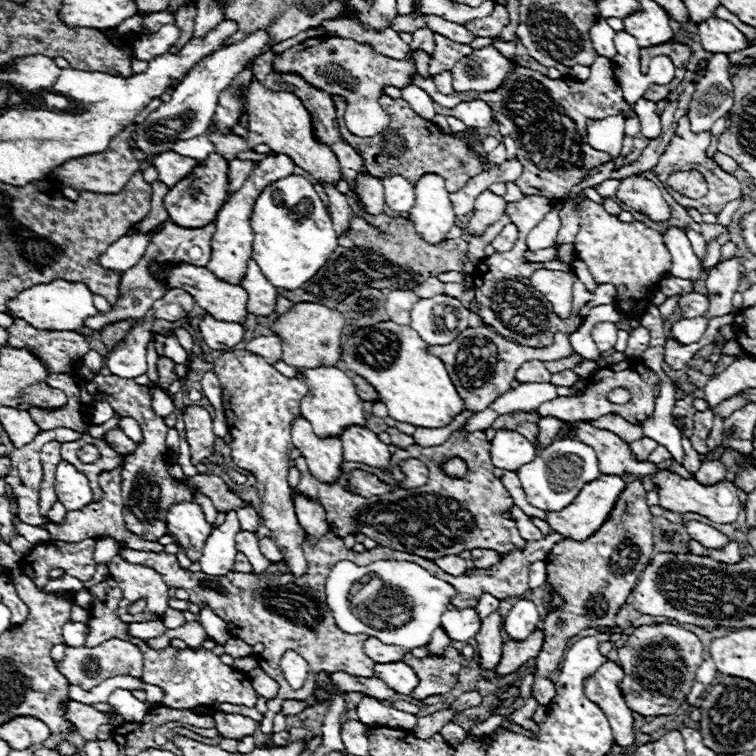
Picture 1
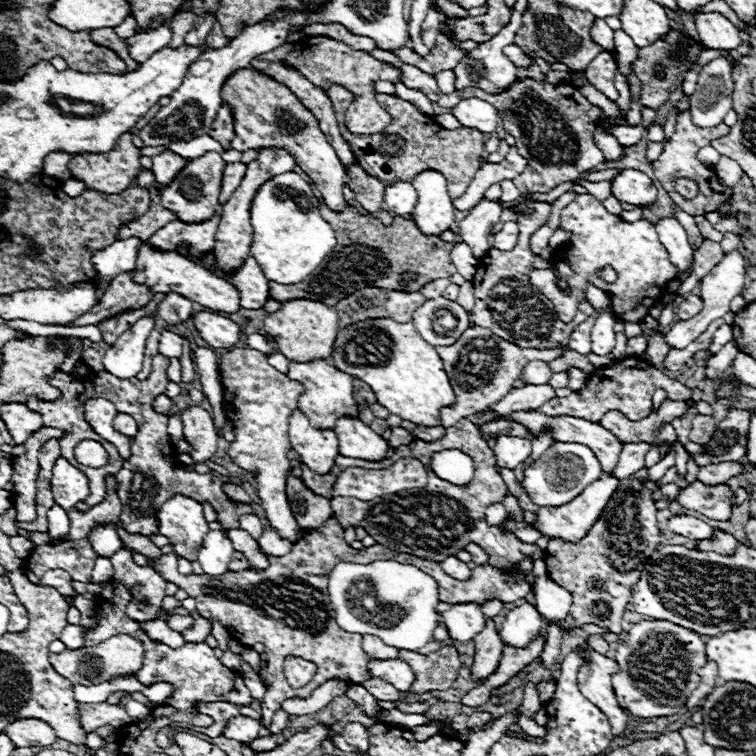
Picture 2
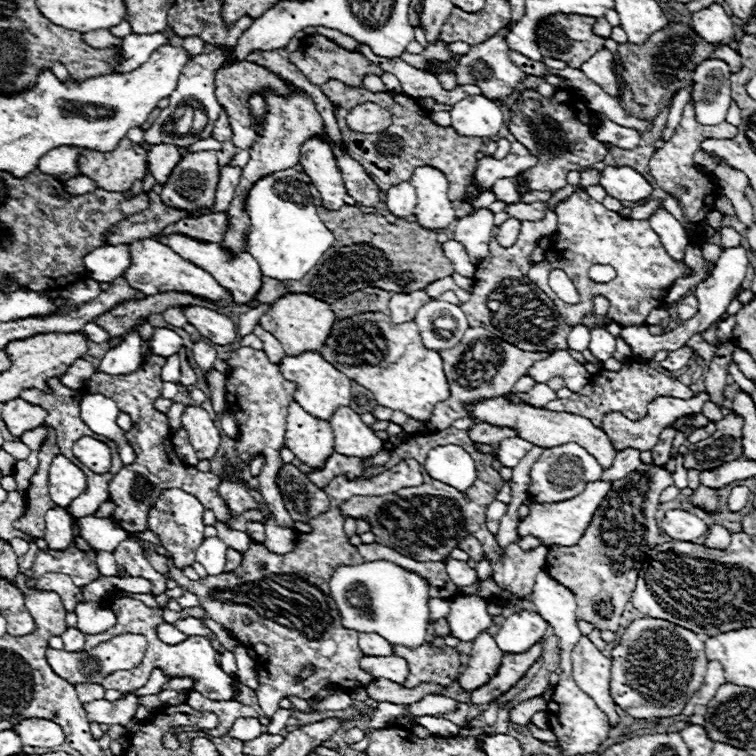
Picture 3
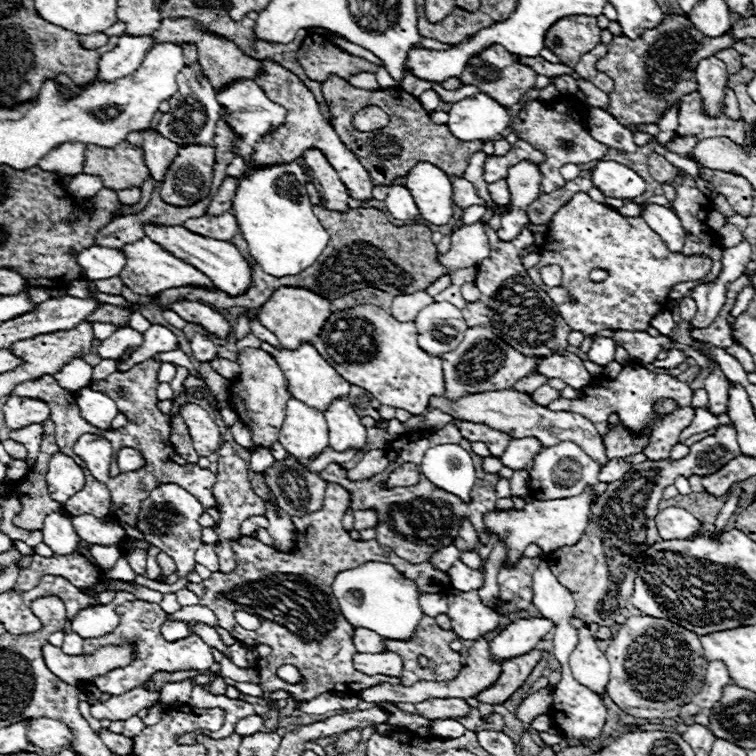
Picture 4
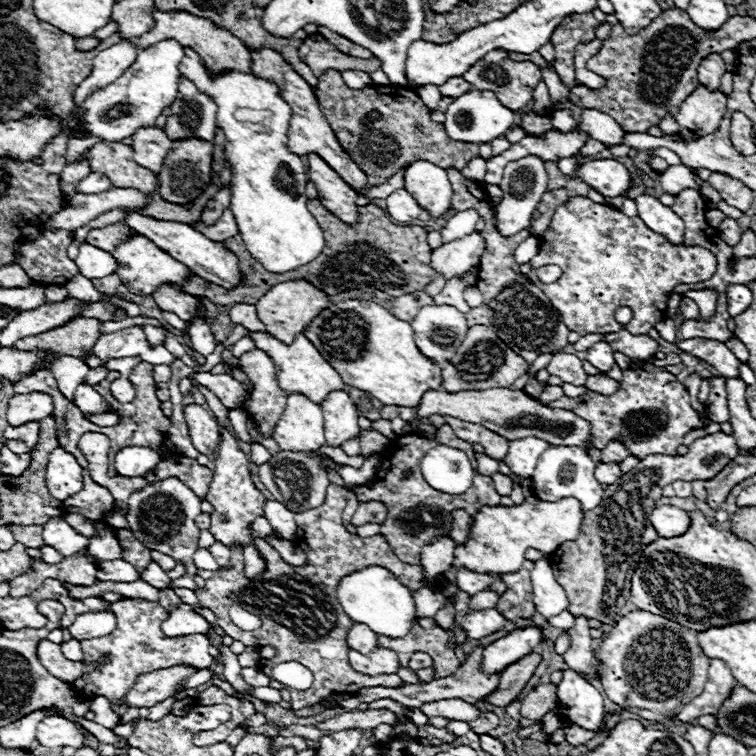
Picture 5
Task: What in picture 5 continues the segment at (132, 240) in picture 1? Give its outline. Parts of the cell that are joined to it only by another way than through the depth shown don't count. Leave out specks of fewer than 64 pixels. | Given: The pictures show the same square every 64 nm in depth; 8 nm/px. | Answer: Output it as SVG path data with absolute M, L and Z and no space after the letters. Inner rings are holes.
M80 244L78 250L80 254L76 258L76 266L80 274L84 274L86 278L102 278L102 276L114 274L118 264L110 252L104 252L90 244Z

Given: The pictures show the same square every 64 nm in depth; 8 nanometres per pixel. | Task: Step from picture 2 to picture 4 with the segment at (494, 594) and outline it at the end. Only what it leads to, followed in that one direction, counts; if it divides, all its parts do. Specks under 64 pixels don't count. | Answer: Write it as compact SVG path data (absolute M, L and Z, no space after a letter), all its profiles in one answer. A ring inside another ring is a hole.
M402 464L402 466L390 476L388 484L390 484L390 486L408 486L408 484L418 482L418 476L420 476L420 472L418 472L418 468L416 468L414 464ZM330 482L326 488L326 500L322 510L316 510L306 516L296 516L296 550L292 554L280 554L274 548L262 544L256 538L244 536L242 540L232 542L236 552L236 570L230 574L216 572L212 578L204 580L202 584L188 584L202 606L208 606L222 628L226 628L236 640L244 646L266 644L272 648L270 658L260 658L256 668L258 672L270 670L260 674L262 688L266 690L286 690L298 702L310 702L324 692L360 692L364 688L376 684L400 684L400 678L384 678L384 676L366 676L360 674L352 666L352 654L356 652L354 646L344 642L344 614L338 608L338 602L332 598L326 606L332 582L340 570L352 570L362 566L364 562L388 562L400 570L406 578L412 578L422 592L432 594L446 594L452 584L446 572L436 570L432 564L410 564L398 558L388 546L380 544L378 540L352 540L350 534L342 528L342 514L350 504L350 492L342 486ZM304 588L306 590L304 590ZM312 600L318 602L318 608L312 606ZM246 610L260 618L262 626L258 630L244 630L236 624L232 612ZM272 662L272 664L270 664ZM282 664L298 666L304 676L306 684L286 684L276 676L276 668Z

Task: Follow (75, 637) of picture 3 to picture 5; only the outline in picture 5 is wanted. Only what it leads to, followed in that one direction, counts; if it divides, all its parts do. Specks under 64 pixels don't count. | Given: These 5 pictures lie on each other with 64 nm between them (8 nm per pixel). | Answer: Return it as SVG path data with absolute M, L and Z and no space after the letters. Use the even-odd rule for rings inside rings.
M70 640L70 642L64 642L62 644L62 654L66 658L72 658L72 662L82 662L84 660L84 652L80 648L80 642L78 640Z

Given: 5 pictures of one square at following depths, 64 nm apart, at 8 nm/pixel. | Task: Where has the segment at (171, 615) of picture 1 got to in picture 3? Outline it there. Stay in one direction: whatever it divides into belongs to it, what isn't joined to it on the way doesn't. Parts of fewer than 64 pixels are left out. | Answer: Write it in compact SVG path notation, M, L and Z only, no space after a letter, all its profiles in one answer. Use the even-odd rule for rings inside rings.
M186 618L186 620L178 620L178 622L174 622L174 626L178 626L184 634L188 634L188 636L204 636L204 638L208 638L208 634L210 634L210 630L200 622L200 620L196 620L196 618Z

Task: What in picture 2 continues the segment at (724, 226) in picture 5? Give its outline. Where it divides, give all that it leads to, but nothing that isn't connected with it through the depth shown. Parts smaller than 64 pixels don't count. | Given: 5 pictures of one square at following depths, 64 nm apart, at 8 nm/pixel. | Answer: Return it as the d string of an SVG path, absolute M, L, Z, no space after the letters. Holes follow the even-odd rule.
M726 232L720 244L722 244L722 250L724 250L724 252L730 252L730 250L738 250L738 248L742 246L742 242L740 242L738 234L734 234L734 232Z

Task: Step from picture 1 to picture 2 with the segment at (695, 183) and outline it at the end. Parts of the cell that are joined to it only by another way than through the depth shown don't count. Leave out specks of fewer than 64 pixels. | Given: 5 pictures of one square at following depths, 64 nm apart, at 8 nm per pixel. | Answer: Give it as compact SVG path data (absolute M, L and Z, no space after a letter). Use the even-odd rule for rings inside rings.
M680 178L680 180L674 182L674 188L676 188L676 192L680 192L684 198L694 198L694 196L698 194L698 186L696 186L696 182L692 182L692 180Z

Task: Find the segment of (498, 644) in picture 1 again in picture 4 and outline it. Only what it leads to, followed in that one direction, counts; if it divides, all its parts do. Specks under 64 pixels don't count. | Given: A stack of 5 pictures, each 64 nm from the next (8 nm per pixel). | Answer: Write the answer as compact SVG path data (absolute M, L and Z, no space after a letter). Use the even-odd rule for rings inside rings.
M478 638L468 652L466 664L460 670L460 674L452 680L452 682L430 682L430 680L420 680L414 686L392 686L392 684L380 684L380 686L372 686L368 690L360 692L360 698L364 702L408 702L408 704L420 704L428 698L476 698L476 694L480 694L480 690L492 686L496 682L496 678L500 676L500 662L492 662L490 658L490 646L484 638Z

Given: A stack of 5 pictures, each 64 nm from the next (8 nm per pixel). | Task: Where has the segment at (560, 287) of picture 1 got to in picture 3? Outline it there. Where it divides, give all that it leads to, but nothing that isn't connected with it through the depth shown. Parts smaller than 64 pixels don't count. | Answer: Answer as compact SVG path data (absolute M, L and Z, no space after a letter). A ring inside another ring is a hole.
M576 190L554 212L558 216L556 238L546 248L544 260L530 268L528 278L554 300L558 314L570 326L582 324L592 330L598 324L598 318L594 314L594 296L604 296L608 300L608 324L618 324L622 328L646 326L648 314L654 308L664 306L664 298L674 280L680 276L690 276L692 272L684 262L676 262L668 256L656 232L648 226L648 220L624 218L618 212L612 212L600 202L592 200L584 190ZM594 264L610 264L616 270L616 278L604 284L592 282L588 270ZM550 268L560 268L566 272L580 294L580 304L566 304L556 296L556 292L548 286Z

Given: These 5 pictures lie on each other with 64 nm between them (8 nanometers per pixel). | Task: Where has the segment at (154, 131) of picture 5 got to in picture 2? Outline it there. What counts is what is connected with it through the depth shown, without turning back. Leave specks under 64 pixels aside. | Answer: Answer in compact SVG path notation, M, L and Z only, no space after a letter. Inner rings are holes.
M162 150L160 154L152 156L152 172L158 184L170 184L174 180L174 176L184 168L186 158L178 156L172 150Z

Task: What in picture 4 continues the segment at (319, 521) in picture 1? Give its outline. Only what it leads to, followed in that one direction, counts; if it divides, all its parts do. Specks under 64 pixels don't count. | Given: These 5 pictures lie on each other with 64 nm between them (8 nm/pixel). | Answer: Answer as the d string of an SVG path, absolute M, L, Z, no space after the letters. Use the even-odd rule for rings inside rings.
M292 454L284 460L274 460L272 466L262 472L262 478L288 514L304 516L322 508L328 484L318 472L310 472L306 464Z

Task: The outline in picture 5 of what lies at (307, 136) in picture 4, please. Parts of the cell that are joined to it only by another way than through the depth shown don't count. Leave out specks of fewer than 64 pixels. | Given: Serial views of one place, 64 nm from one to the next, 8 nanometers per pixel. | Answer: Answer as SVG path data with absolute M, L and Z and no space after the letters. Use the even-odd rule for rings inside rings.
M256 48L256 50L250 50L250 54L252 54L252 72L260 78L274 80L280 88L282 98L292 108L292 118L290 118L290 128L288 128L288 148L298 156L320 154L320 158L324 158L324 162L328 162L328 166L332 166L340 174L340 178L344 178L344 182L348 182L352 188L356 188L360 192L366 186L366 176L338 144L332 128L328 126L328 122L326 122L326 118L324 118L324 114L322 114L314 94L312 94L312 88L308 86L308 82L304 82L304 78L300 78L300 74L296 74L296 70L292 70L292 66L288 66L288 62L284 62L280 52L276 52L276 50Z

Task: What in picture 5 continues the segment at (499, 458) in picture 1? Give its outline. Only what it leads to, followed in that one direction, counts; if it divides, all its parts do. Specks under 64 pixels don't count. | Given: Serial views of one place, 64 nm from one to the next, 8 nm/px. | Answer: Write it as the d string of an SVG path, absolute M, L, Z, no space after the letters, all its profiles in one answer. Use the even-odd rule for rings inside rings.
M522 438L510 442L508 454L504 462L510 466L510 470L522 478L532 478L536 462L544 450L548 450L548 442L540 438Z

